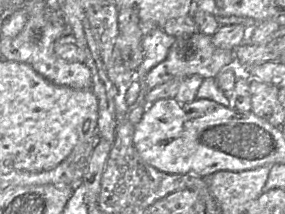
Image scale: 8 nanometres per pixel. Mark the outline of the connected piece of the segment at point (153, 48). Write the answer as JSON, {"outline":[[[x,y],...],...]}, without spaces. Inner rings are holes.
{"outline":[[[161,27],[153,28],[143,36],[143,61],[135,70],[135,77],[140,83],[140,93],[134,104],[144,104],[144,96],[149,91],[145,77],[153,67],[165,60],[175,39],[174,36],[164,32]]]}

